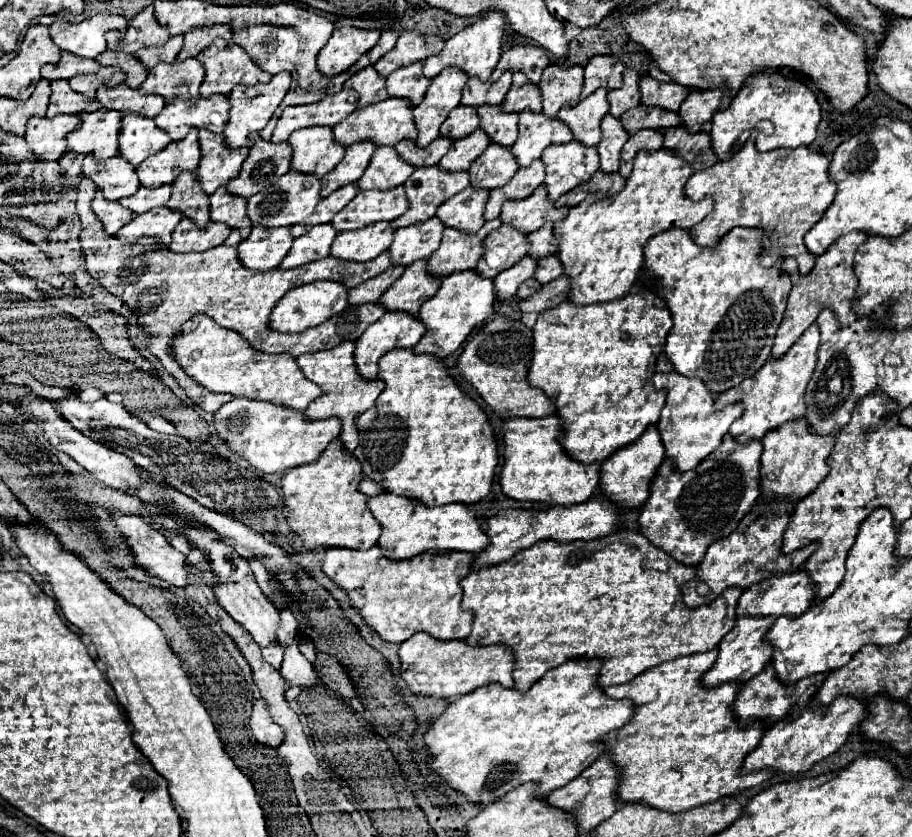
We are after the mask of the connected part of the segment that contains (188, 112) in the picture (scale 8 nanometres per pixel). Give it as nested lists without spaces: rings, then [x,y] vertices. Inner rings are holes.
[[[210,95],[190,101],[174,99],[166,103],[154,121],[158,127],[168,131],[172,141],[184,139],[190,127],[204,127],[212,133],[222,133],[224,123],[228,123],[228,107],[230,103],[226,95]]]

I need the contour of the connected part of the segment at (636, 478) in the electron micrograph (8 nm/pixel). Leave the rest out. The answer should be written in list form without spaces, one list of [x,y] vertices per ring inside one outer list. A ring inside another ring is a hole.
[[[650,425],[644,431],[644,435],[640,435],[640,439],[636,439],[628,447],[622,447],[620,451],[616,451],[612,457],[608,457],[602,463],[600,491],[604,491],[604,495],[610,501],[618,503],[624,509],[640,507],[650,495],[652,479],[656,477],[658,467],[662,465],[662,461],[664,461],[664,443],[660,443],[660,435],[656,431],[656,425]]]

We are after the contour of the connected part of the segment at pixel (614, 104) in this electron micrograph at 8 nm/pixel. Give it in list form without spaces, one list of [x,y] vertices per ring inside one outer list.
[[[628,67],[624,71],[624,83],[620,89],[614,89],[608,93],[610,101],[610,113],[620,117],[624,111],[640,105],[640,73],[634,67]]]

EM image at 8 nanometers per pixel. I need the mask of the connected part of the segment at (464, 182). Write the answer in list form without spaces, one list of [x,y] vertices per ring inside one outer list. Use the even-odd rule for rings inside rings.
[[[438,165],[432,167],[416,167],[414,173],[404,183],[410,209],[392,221],[392,227],[406,227],[418,221],[426,221],[436,213],[436,207],[444,203],[444,199],[456,195],[464,187],[470,185],[468,171],[444,171]]]

